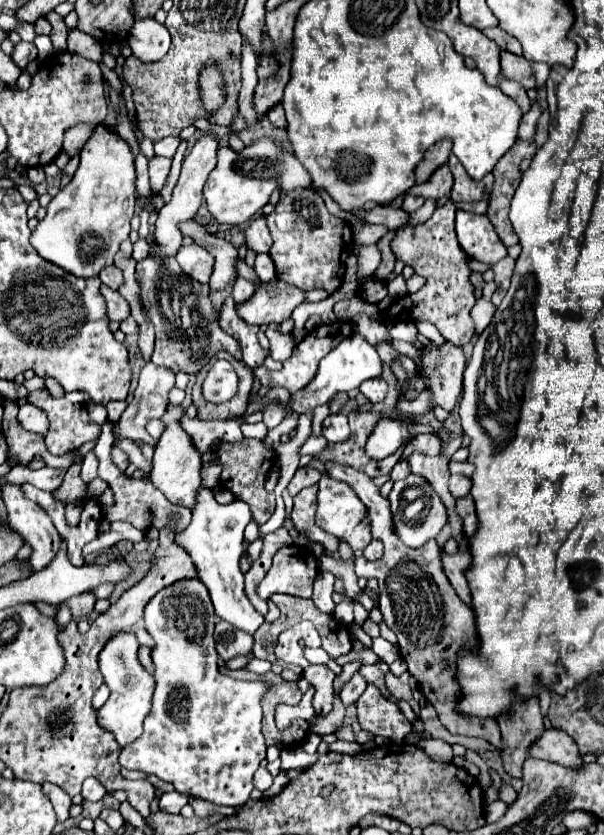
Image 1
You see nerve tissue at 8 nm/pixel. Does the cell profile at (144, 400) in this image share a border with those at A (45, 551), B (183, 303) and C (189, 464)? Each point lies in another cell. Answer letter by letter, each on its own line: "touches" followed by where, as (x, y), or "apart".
A: apart
B: touches (163, 366)
C: touches (165, 410)

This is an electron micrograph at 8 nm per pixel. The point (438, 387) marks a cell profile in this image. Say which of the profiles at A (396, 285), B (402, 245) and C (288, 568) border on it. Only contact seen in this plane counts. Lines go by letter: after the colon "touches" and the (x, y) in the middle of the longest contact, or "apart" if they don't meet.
A: apart
B: touches (453, 344)
C: apart

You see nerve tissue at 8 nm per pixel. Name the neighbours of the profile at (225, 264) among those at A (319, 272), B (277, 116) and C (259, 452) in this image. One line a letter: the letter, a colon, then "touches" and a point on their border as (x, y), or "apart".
A: apart
B: apart
C: apart

